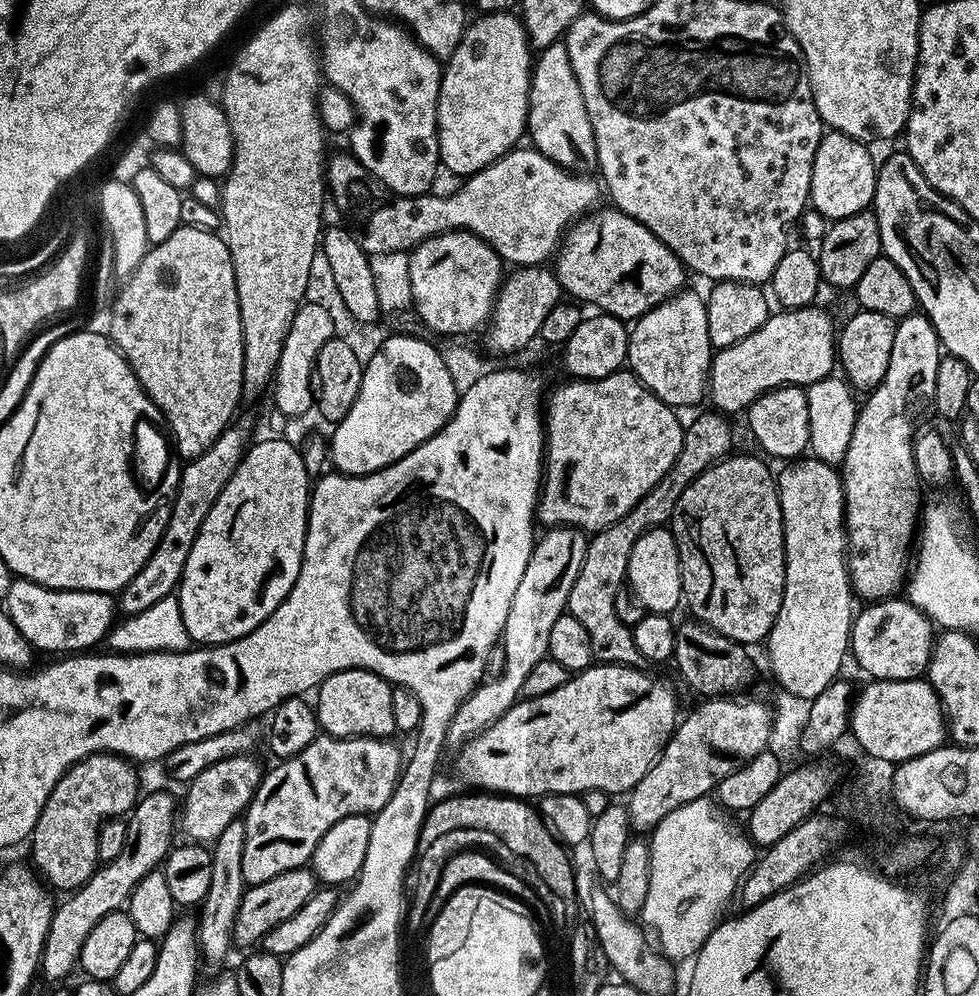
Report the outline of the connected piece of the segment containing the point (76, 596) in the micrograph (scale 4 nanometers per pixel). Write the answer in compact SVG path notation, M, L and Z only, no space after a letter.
M19 578L13 579L2 604L11 622L14 622L14 626L33 649L60 652L56 654L80 654L95 649L92 647L112 632L118 616L117 601L107 592L47 588L35 584L33 580Z

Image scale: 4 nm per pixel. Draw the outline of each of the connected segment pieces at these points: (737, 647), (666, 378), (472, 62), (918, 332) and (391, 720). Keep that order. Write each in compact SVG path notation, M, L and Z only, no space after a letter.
M688 618L685 624L676 624L676 645L672 651L674 665L681 678L697 692L697 697L732 698L747 693L744 691L756 680L756 664L748 652L751 651L745 645L718 634L695 618Z
M681 290L676 295L664 300L654 310L641 316L631 325L628 333L627 367L632 375L637 376L663 404L683 410L700 399L705 399L708 391L708 374L712 371L714 349L710 342L710 326L706 326L706 300L696 292Z
M511 11L481 15L467 25L453 50L447 57L440 78L438 110L436 111L436 136L440 140L440 162L459 178L473 176L490 166L498 158L512 151L525 139L528 126L528 92L532 89L534 53L528 47L528 36L519 15Z
M913 314L911 316L899 317L896 329L894 330L894 346L890 353L890 364L886 369L885 378L876 388L867 393L868 401L862 404L856 417L856 425L853 428L853 436L850 438L849 448L845 452L845 458L842 463L842 479L844 482L844 507L846 509L844 514L844 522L848 529L848 546L850 549L850 575L852 577L852 591L857 597L860 596L864 602L875 602L878 600L887 600L895 597L896 592L905 587L906 577L910 572L910 552L908 556L908 547L913 547L914 537L918 532L918 525L922 520L922 503L920 504L920 487L922 481L918 470L916 469L916 458L912 453L912 442L916 438L916 430L920 412L924 412L933 407L936 399L936 383L938 382L938 366L940 365L940 358L942 349L940 346L940 339L934 330L934 326L928 320L927 316L923 314Z
M365 668L335 672L318 685L314 709L319 727L329 736L374 736L388 738L396 728L396 708L392 705L393 685Z

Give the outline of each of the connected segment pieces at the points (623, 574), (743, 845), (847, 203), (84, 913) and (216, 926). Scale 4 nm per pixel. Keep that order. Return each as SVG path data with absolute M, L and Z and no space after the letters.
M696 416L692 421L687 421L684 430L682 450L670 466L666 475L657 479L654 490L646 494L633 506L618 522L614 522L608 528L601 528L587 541L584 561L578 576L574 579L573 588L570 590L567 615L578 618L586 634L590 634L590 646L592 647L593 661L601 664L621 664L627 668L645 667L644 656L634 646L631 627L620 621L620 612L616 609L616 595L620 587L625 587L630 566L630 550L634 550L634 542L642 538L644 532L651 528L665 527L671 521L674 514L674 506L678 506L678 498L682 498L682 490L698 478L712 464L717 464L729 455L733 448L728 442L706 442L706 420L702 416Z
M709 795L675 810L655 825L650 834L653 883L660 888L660 904L645 905L642 918L656 930L668 959L679 962L695 957L717 927L730 898L735 897L747 870L758 859L757 845Z
M829 131L821 138L818 150L814 154L810 204L813 209L816 207L825 216L825 221L835 222L841 220L850 214L863 212L871 205L868 203L876 196L876 164L872 161L868 148L867 143L850 138L841 132Z
M152 792L141 795L136 807L126 820L125 844L117 858L108 863L101 863L96 873L81 888L65 895L64 901L55 905L52 921L48 927L48 937L44 943L44 954L40 958L42 976L48 980L64 980L77 967L82 944L86 936L106 914L119 912L132 897L134 886L146 878L146 874L157 871L163 865L165 856L173 847L172 828L178 824L178 800L168 792Z
M237 818L226 826L212 846L212 866L210 890L201 901L197 917L197 943L200 945L203 959L216 964L228 954L233 947L233 924L236 921L238 906L244 896L245 883L242 878L242 850L245 846L245 824Z

